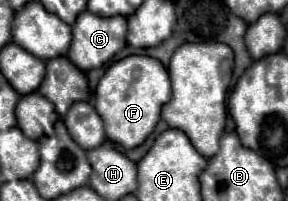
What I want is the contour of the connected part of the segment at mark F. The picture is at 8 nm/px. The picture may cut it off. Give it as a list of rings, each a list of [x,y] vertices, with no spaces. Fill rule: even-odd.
[[[127,56],[113,62],[95,90],[95,110],[103,120],[111,142],[131,150],[153,132],[161,116],[161,106],[171,98],[171,84],[165,66],[151,56]]]

